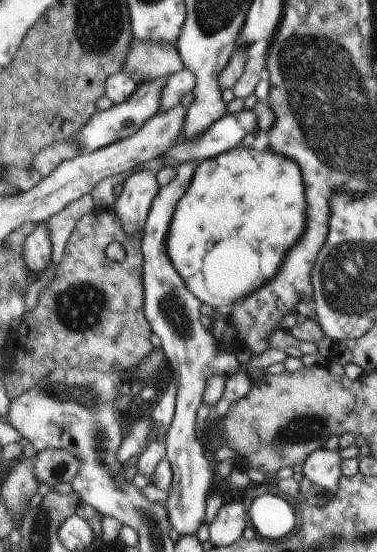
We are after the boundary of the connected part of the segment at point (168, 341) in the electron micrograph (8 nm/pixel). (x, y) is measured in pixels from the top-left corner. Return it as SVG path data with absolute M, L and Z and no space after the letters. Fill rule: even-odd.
M182 162L177 168L177 176L172 183L161 185L160 191L154 200L153 207L149 213L149 219L144 227L145 235L140 238L143 243L143 257L145 259L144 267L144 283L145 283L145 314L149 318L150 325L153 327L153 333L161 340L163 347L170 363L171 372L175 375L177 381L177 400L175 407L175 416L170 426L166 438L166 459L170 460L173 469L173 484L168 492L167 500L164 505L167 507L168 515L173 525L173 529L181 535L194 535L198 533L200 525L204 523L206 517L206 499L208 493L212 491L214 485L215 463L209 457L204 445L196 437L196 417L202 403L202 397L205 396L205 389L209 379L214 375L231 375L240 369L240 361L234 355L233 351L227 351L220 348L217 337L212 330L204 329L200 317L202 317L202 300L196 297L189 290L186 280L177 272L173 266L172 258L169 254L169 229L180 200L184 197L187 189L190 187L194 174L200 163Z

